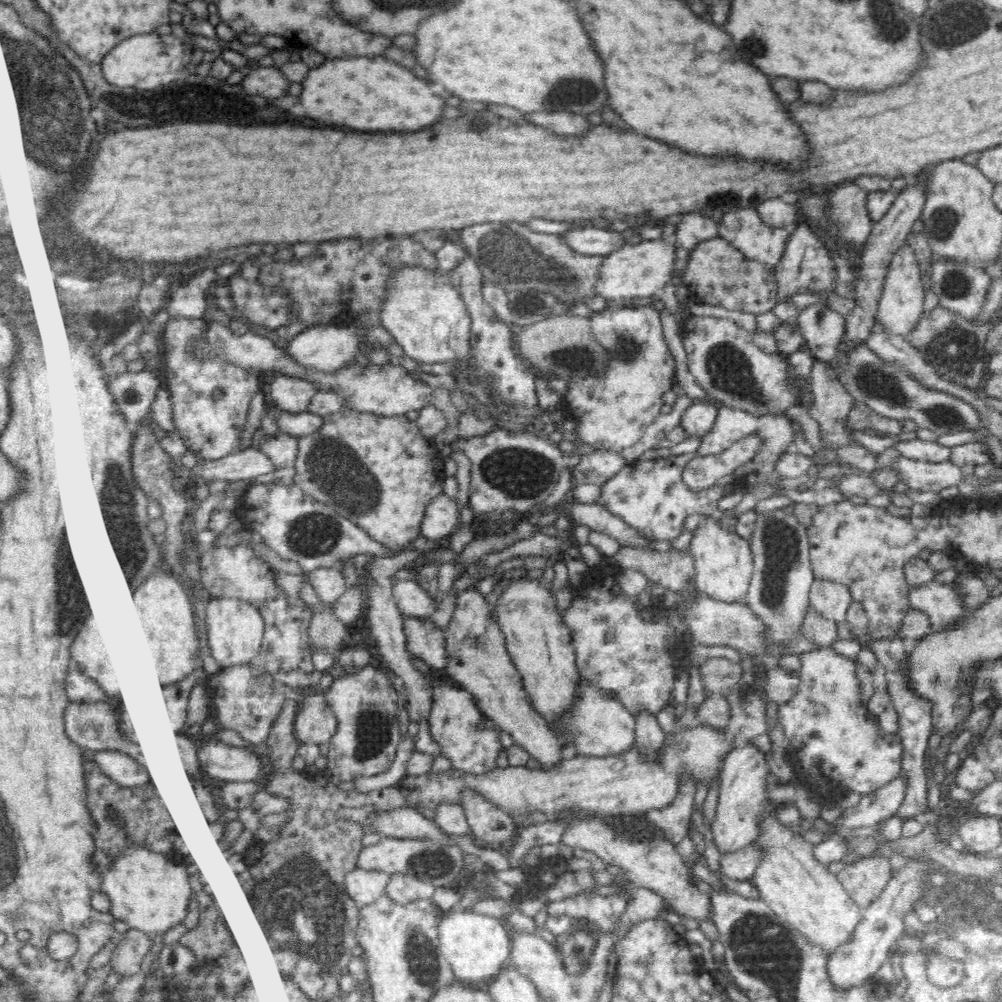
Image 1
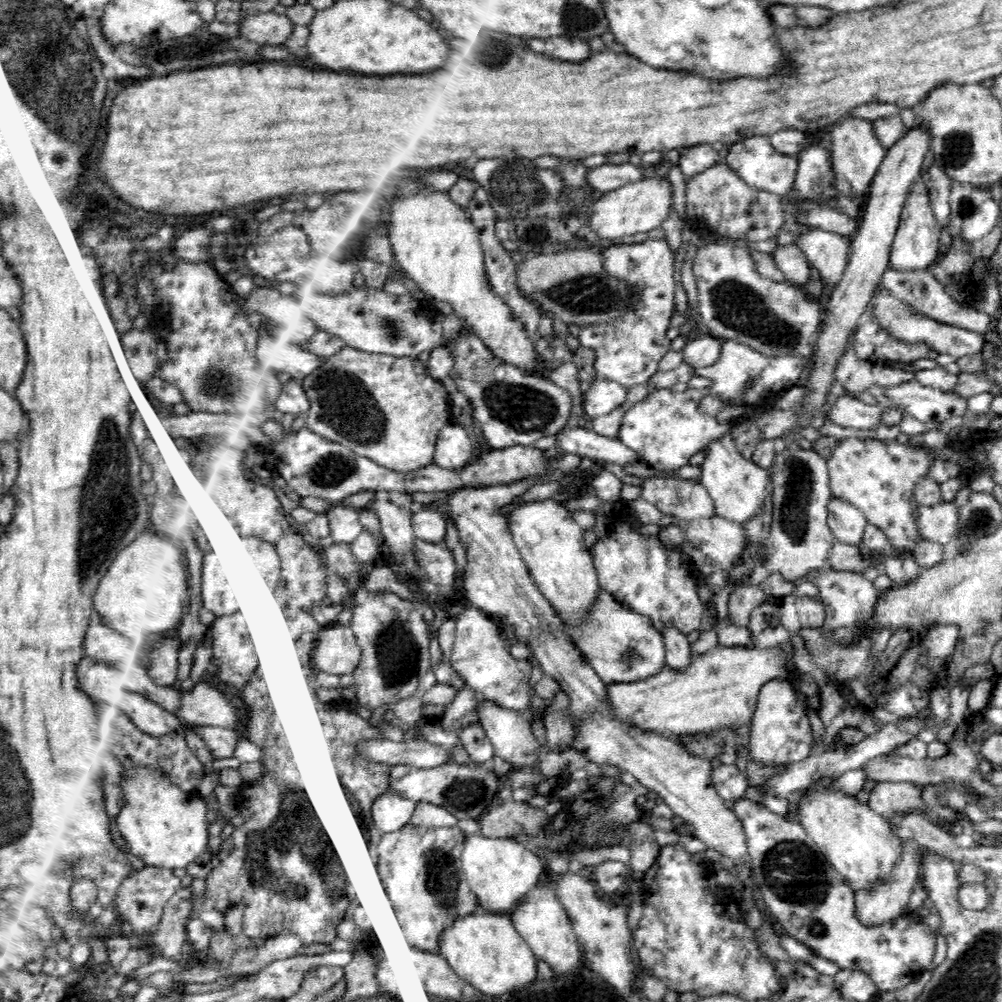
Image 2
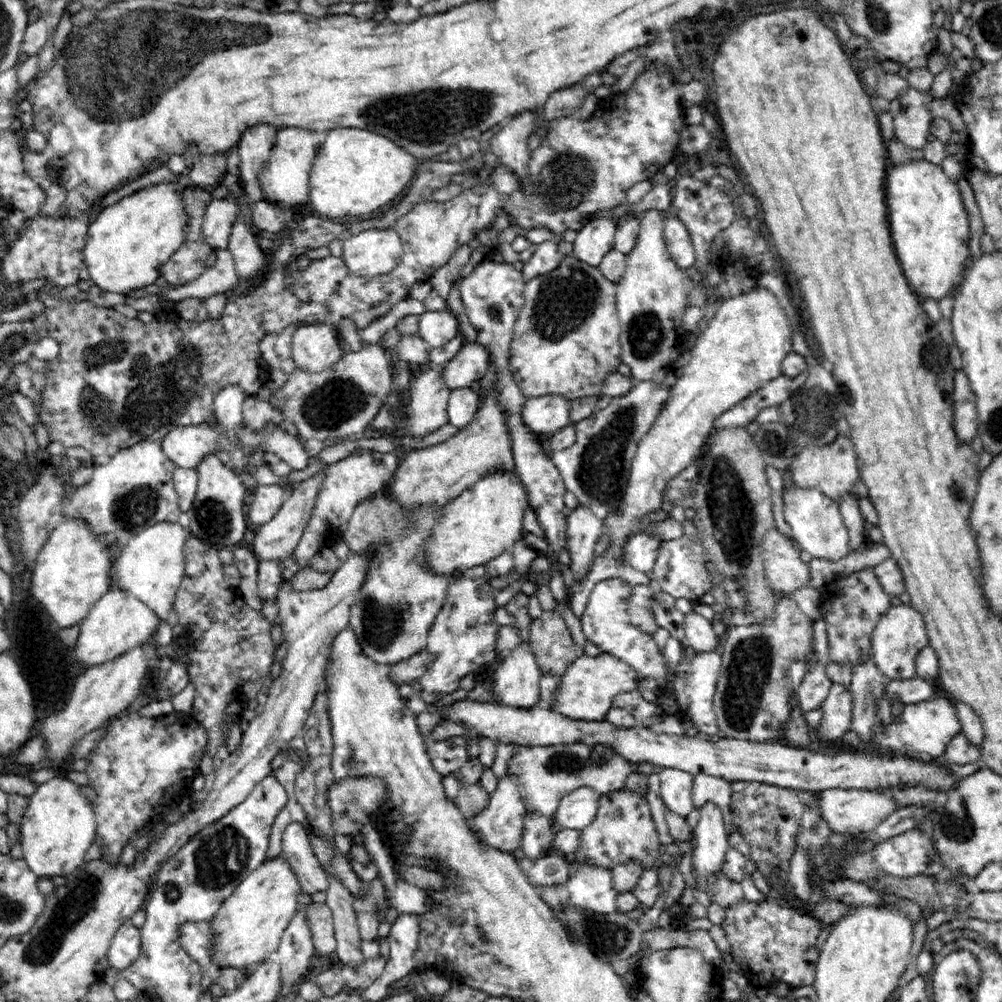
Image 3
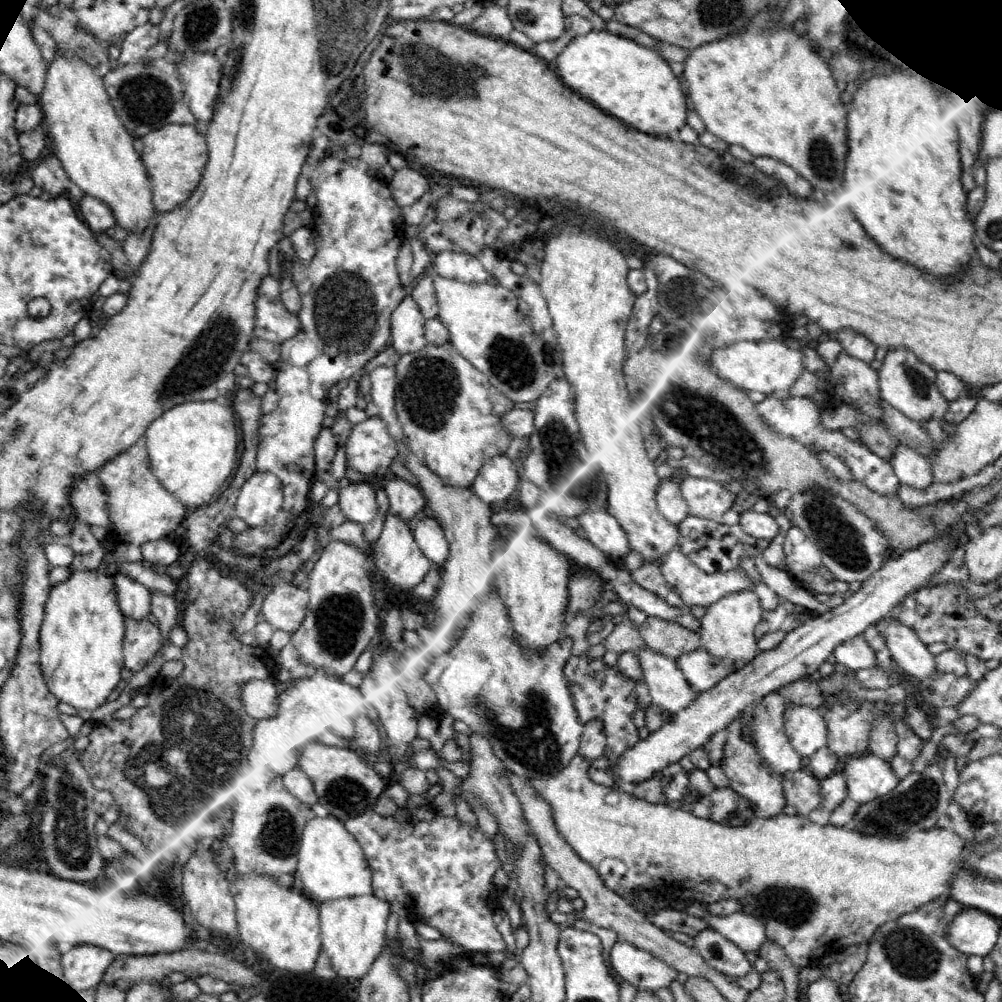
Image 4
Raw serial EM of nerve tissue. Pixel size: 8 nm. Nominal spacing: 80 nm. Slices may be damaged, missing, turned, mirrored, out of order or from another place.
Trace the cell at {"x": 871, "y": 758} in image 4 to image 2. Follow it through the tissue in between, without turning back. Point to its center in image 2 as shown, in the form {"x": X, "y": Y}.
{"x": 940, "y": 524}

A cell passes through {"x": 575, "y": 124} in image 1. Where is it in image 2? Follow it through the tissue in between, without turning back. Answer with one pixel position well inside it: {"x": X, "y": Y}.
{"x": 560, "y": 48}

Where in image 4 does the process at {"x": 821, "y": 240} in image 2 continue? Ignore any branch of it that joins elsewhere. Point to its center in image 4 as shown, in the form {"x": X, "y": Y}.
{"x": 911, "y": 467}

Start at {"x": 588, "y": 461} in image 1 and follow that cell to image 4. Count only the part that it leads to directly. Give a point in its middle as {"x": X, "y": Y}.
{"x": 669, "y": 498}

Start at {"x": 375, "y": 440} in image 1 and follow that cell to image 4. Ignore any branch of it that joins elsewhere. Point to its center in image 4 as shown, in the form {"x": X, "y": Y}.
{"x": 450, "y": 415}

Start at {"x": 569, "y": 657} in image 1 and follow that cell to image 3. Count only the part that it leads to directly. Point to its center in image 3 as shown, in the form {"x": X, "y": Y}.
{"x": 483, "y": 523}

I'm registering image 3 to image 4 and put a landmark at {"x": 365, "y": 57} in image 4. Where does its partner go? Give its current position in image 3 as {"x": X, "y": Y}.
{"x": 761, "y": 17}

